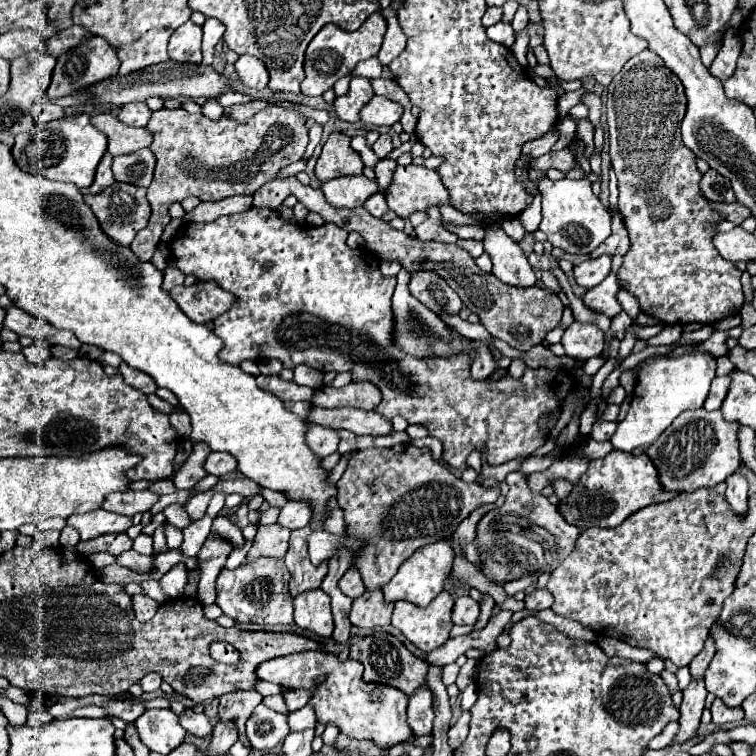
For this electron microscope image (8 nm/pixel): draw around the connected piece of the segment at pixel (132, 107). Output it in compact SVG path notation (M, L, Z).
M129 103L129 105L123 105L119 109L119 119L125 123L125 125L133 125L133 127L145 127L147 121L151 119L151 109L147 107L147 103Z

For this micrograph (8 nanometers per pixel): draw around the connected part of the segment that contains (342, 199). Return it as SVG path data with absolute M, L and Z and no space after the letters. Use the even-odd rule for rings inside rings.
M355 175L355 177L337 177L331 181L325 181L321 191L325 193L325 199L331 207L341 209L341 207L359 207L363 201L377 193L377 183L367 179L365 175Z

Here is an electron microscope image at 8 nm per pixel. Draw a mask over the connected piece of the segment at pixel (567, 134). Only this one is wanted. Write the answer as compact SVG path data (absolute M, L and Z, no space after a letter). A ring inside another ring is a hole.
M567 115L567 117L563 117L563 119L557 123L557 131L559 131L559 141L555 143L553 151L559 151L559 149L563 149L563 147L565 147L565 145L571 141L573 133L577 131L577 127L575 127L575 123L571 121L571 117Z

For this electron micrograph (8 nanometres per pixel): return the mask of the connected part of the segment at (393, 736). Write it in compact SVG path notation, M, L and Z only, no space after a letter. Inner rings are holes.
M303 651L285 655L273 661L265 661L257 667L257 675L263 681L271 681L285 689L307 689L311 691L309 705L315 709L317 721L323 725L335 725L341 733L351 739L369 739L379 749L393 747L413 739L413 731L407 725L407 695L401 689L385 683L367 683L363 679L363 667L357 659L341 661L333 653L325 651ZM325 677L319 685L317 679Z

